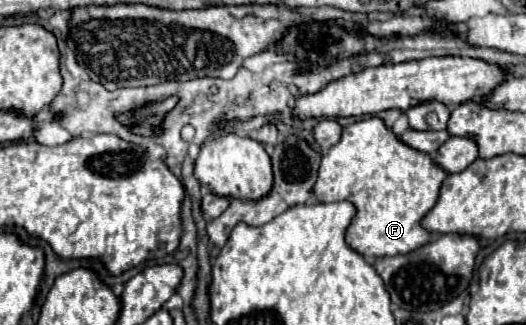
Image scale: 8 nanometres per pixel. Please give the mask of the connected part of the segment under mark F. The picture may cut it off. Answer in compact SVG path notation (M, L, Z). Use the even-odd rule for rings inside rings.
M370 116L346 126L342 132L342 140L322 156L322 166L318 170L314 194L316 194L316 202L350 200L356 206L358 212L346 232L346 242L364 258L374 260L384 256L408 254L430 242L432 234L424 230L420 222L438 202L440 186L446 176L448 174L432 160L430 154L410 148L384 124L382 118Z

